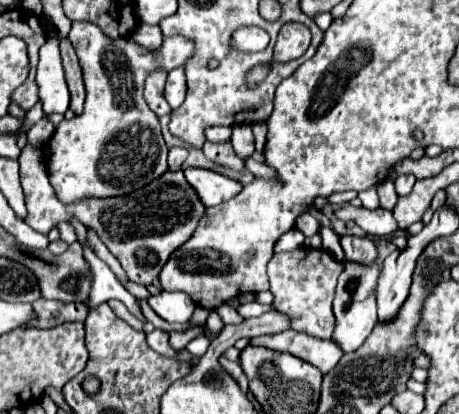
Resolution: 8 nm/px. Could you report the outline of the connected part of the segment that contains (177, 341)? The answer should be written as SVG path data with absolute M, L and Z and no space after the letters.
M193 328L193 330L187 330L187 332L169 332L169 344L175 348L175 350L181 350L187 346L189 340L193 340L195 336L203 334L201 328Z

